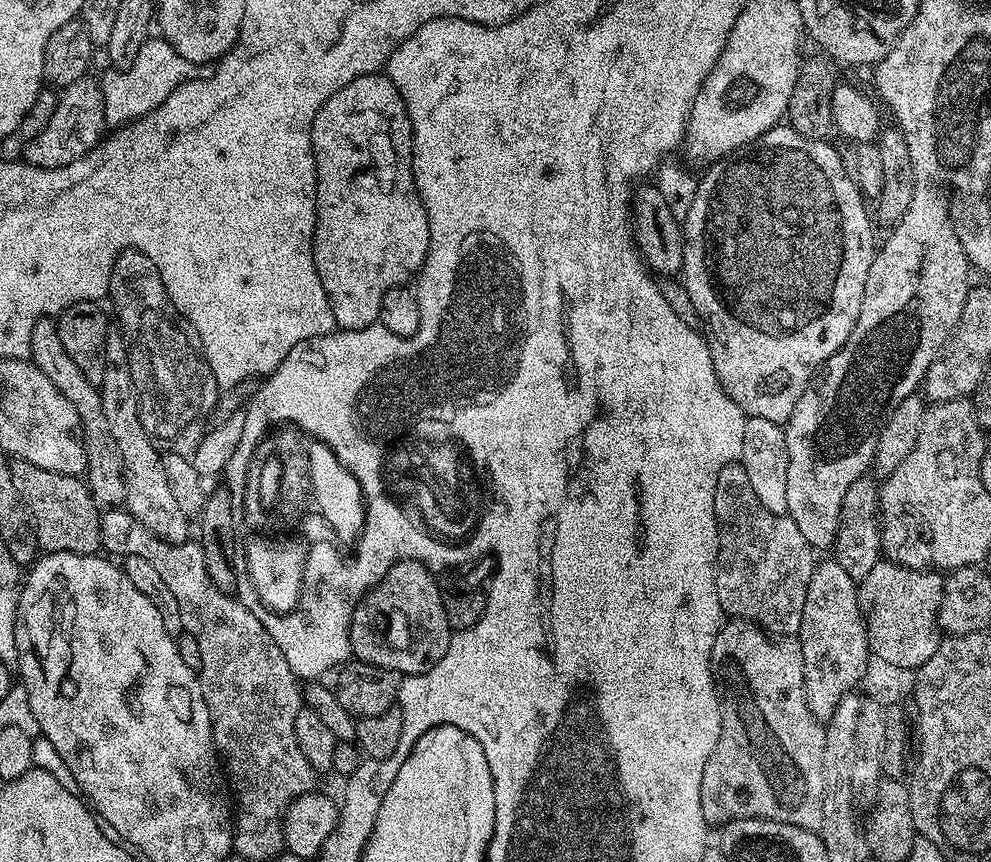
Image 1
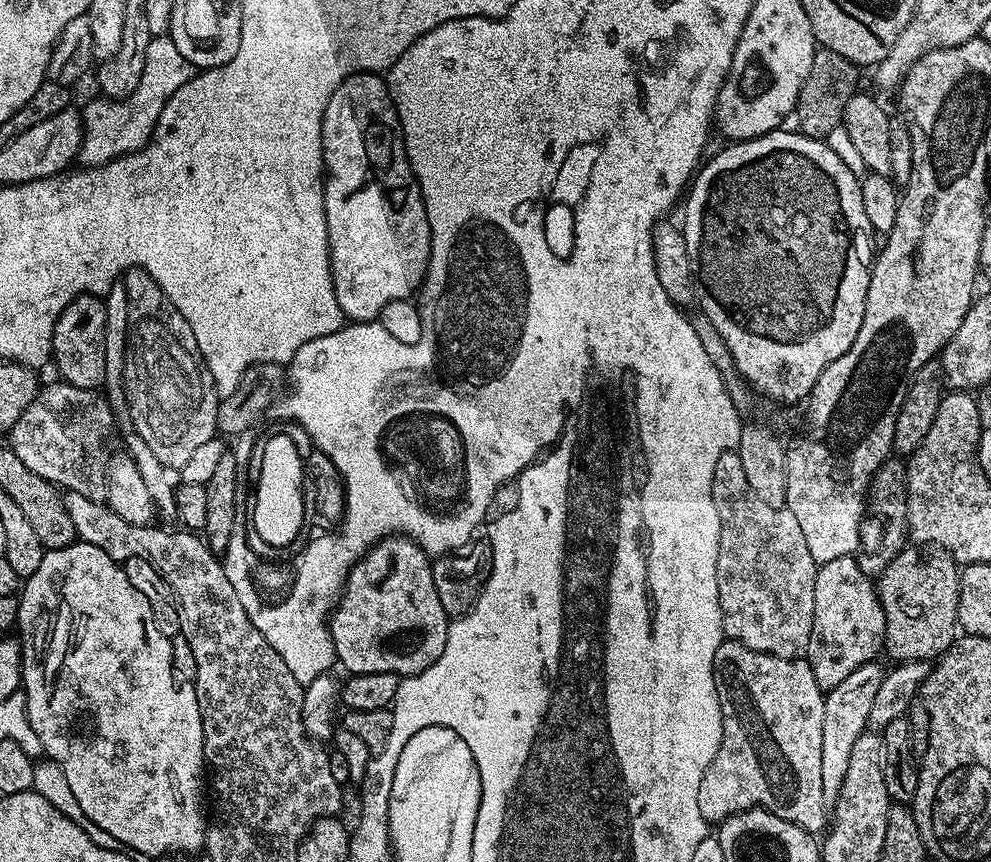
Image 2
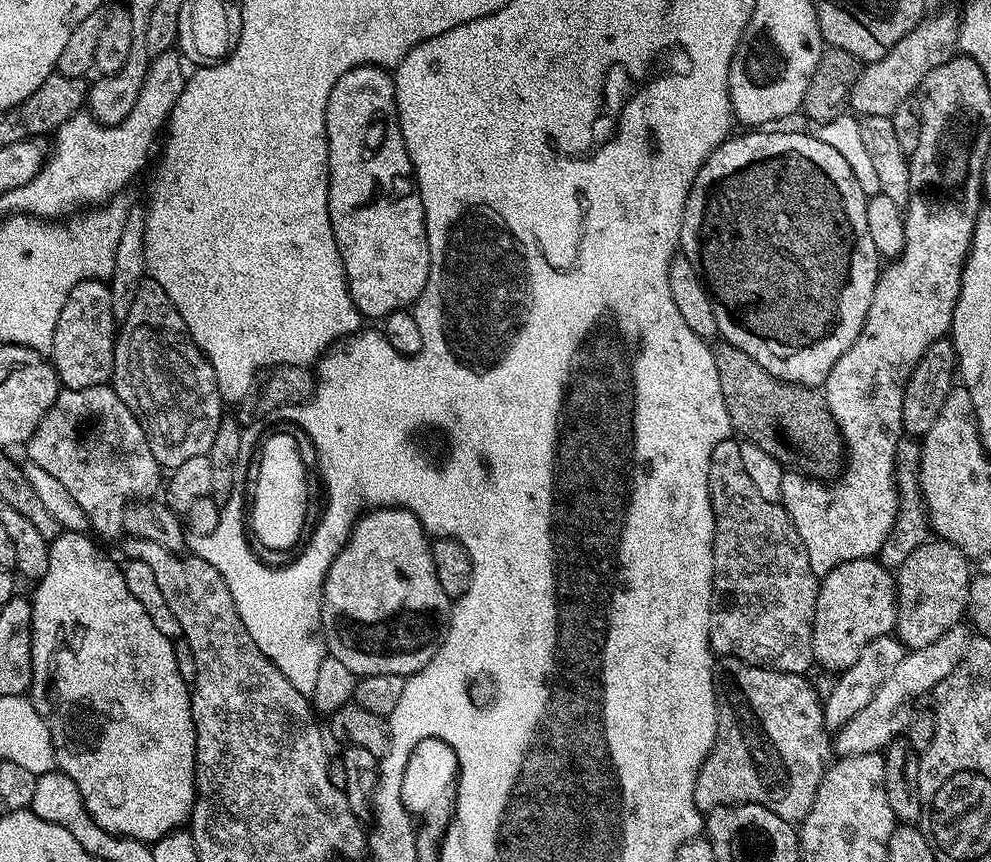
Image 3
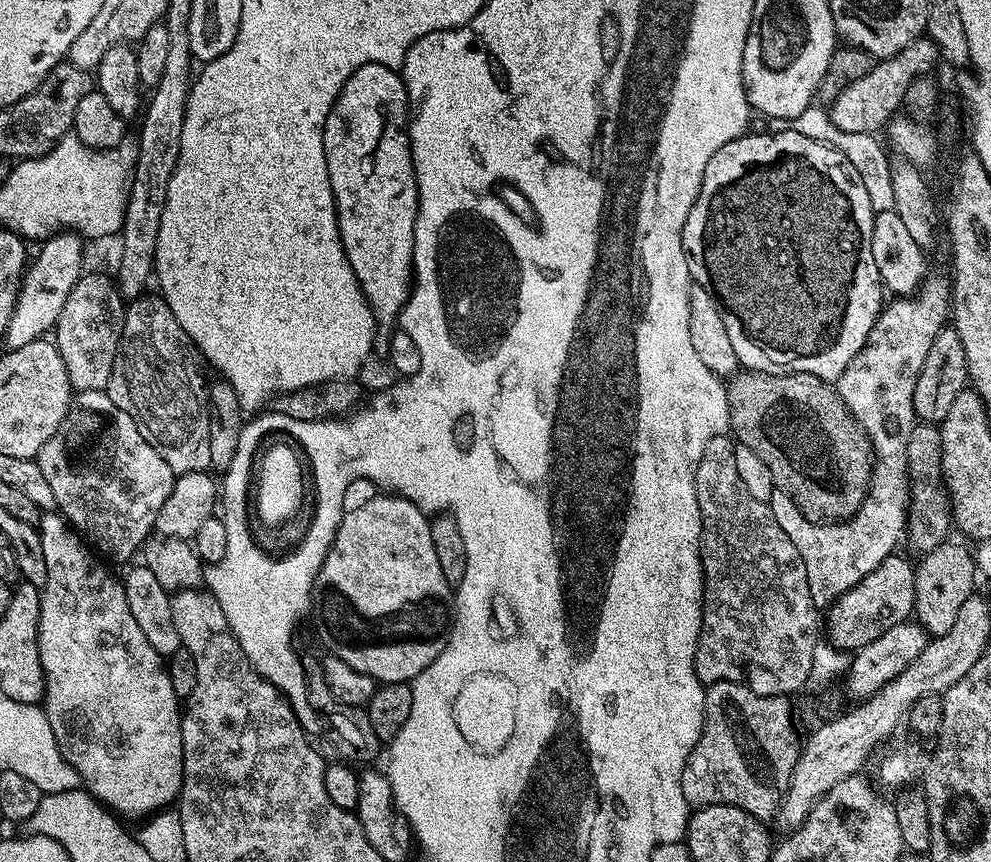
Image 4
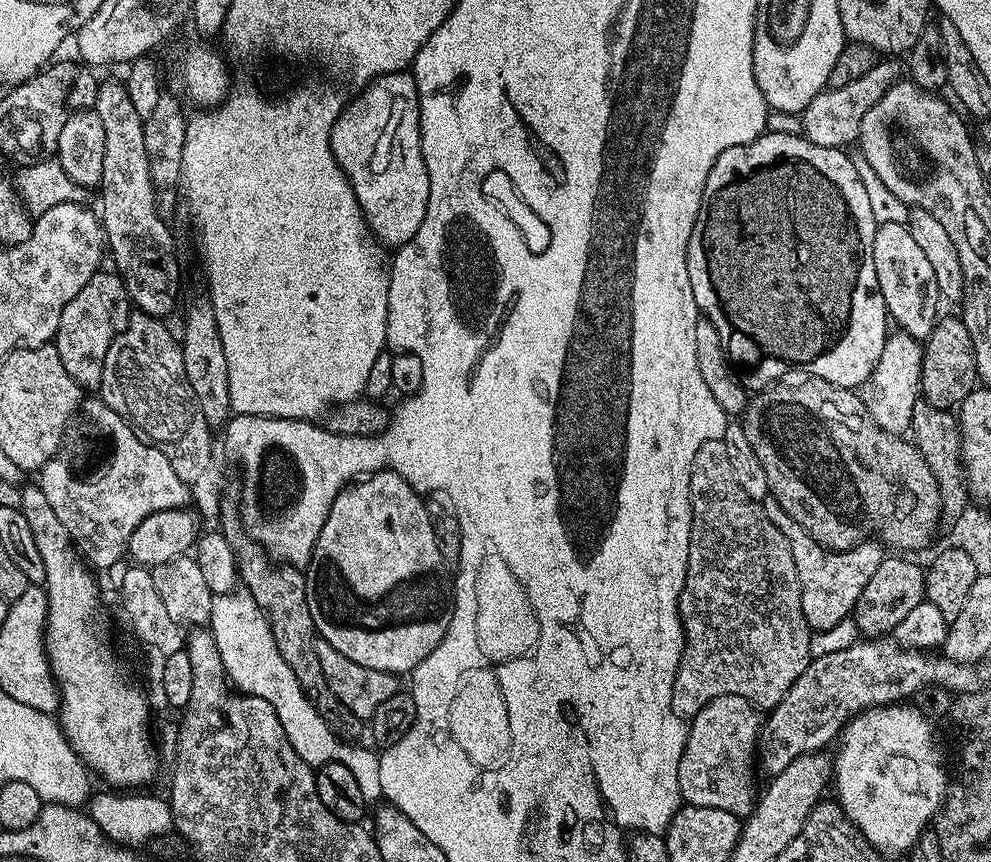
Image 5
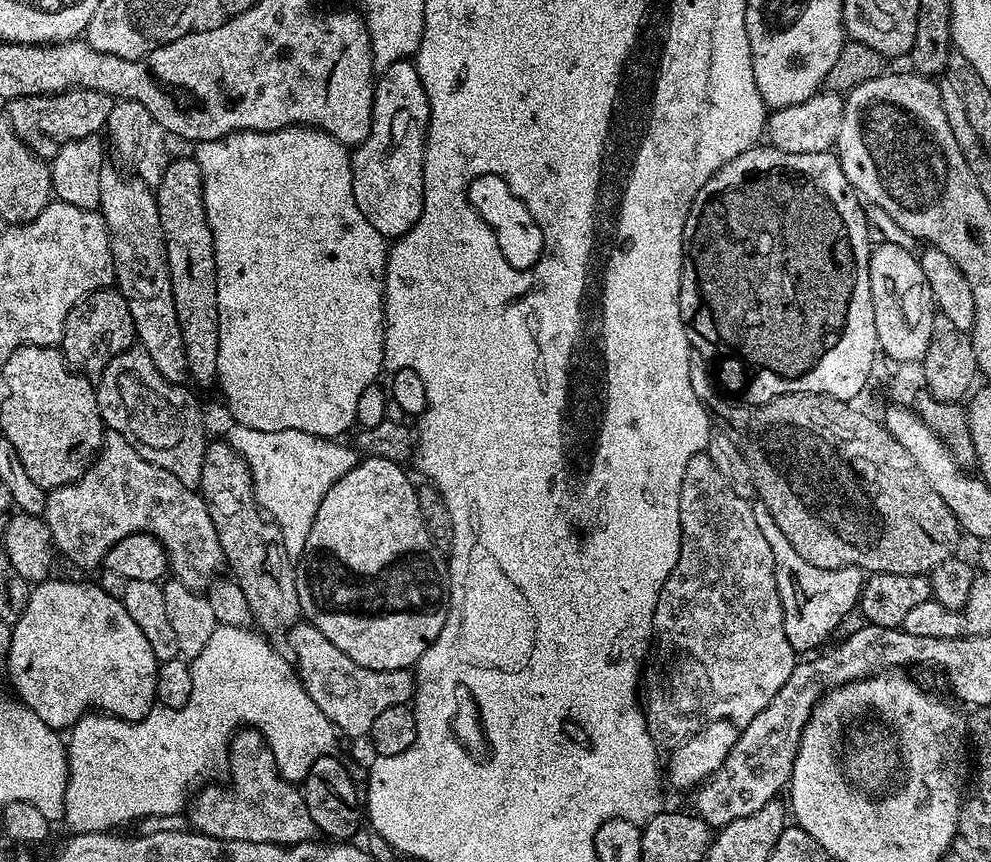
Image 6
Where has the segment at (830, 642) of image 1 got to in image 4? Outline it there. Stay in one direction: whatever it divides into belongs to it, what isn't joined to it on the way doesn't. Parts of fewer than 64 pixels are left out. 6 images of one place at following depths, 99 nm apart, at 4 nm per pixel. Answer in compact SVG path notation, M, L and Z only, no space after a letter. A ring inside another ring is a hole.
M901 554L887 556L878 567L870 570L862 582L850 586L826 612L826 636L837 648L855 650L874 642L881 634L886 634L890 626L898 626L913 615L914 578L916 569L913 561Z

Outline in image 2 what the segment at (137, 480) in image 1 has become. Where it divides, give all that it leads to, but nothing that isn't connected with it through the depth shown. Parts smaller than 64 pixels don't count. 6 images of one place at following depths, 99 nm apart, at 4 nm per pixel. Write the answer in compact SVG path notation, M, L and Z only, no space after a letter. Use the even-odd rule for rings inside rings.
M117 282L112 285L108 295L103 297L104 309L106 310L106 378L104 379L103 391L108 397L108 405L116 413L118 432L124 435L124 444L127 455L132 457L134 466L138 466L138 474L142 474L142 482L146 482L146 490L150 490L150 498L156 503L156 511L161 517L175 517L176 514L176 490L174 480L171 480L170 470L162 462L146 442L136 432L136 427L128 417L128 404L124 393L124 354L128 350L128 299L123 283Z

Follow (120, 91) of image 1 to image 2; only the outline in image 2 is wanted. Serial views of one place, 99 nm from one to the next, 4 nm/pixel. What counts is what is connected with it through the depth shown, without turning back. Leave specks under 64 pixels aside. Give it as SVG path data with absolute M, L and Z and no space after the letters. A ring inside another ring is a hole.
M171 36L153 37L146 48L141 79L134 93L120 100L94 96L94 99L81 109L84 128L79 161L85 167L96 167L143 148L156 129L158 116L170 95L178 90L178 86L184 86L193 74L192 63L179 53Z

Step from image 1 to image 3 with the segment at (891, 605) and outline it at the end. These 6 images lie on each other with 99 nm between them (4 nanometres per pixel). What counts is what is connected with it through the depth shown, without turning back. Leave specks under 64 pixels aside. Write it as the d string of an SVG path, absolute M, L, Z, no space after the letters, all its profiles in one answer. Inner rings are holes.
M939 538L929 539L927 544L918 546L906 562L895 569L896 577L896 639L904 643L905 649L913 650L929 646L938 638L946 634L952 627L959 625L965 619L968 611L968 583L972 580L973 573L968 572L969 557L963 556L950 542Z

